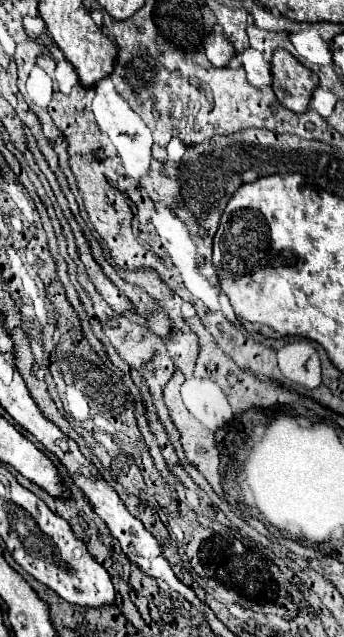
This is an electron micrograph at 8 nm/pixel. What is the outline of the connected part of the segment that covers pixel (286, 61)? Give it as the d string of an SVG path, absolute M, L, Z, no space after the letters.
M283 48L273 52L271 60L273 92L277 100L293 112L305 112L313 90L319 86L319 78L313 70L305 68L293 54Z

